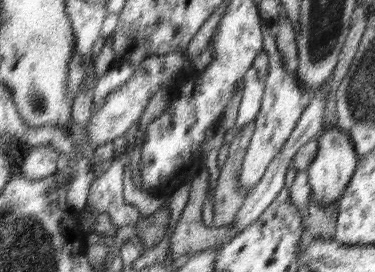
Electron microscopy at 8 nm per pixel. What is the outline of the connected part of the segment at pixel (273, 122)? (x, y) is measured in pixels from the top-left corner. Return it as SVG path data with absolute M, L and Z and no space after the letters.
M267 28L262 31L262 48L270 52L271 69L268 71L268 78L264 82L264 97L262 100L261 110L257 113L254 120L253 135L246 150L246 155L241 165L238 175L240 185L249 190L255 186L261 177L265 174L269 163L281 152L283 145L291 136L291 132L297 121L302 115L305 107L305 92L299 86L295 74L289 74L284 70L281 64L278 64L278 55L276 55L276 35L275 30Z

